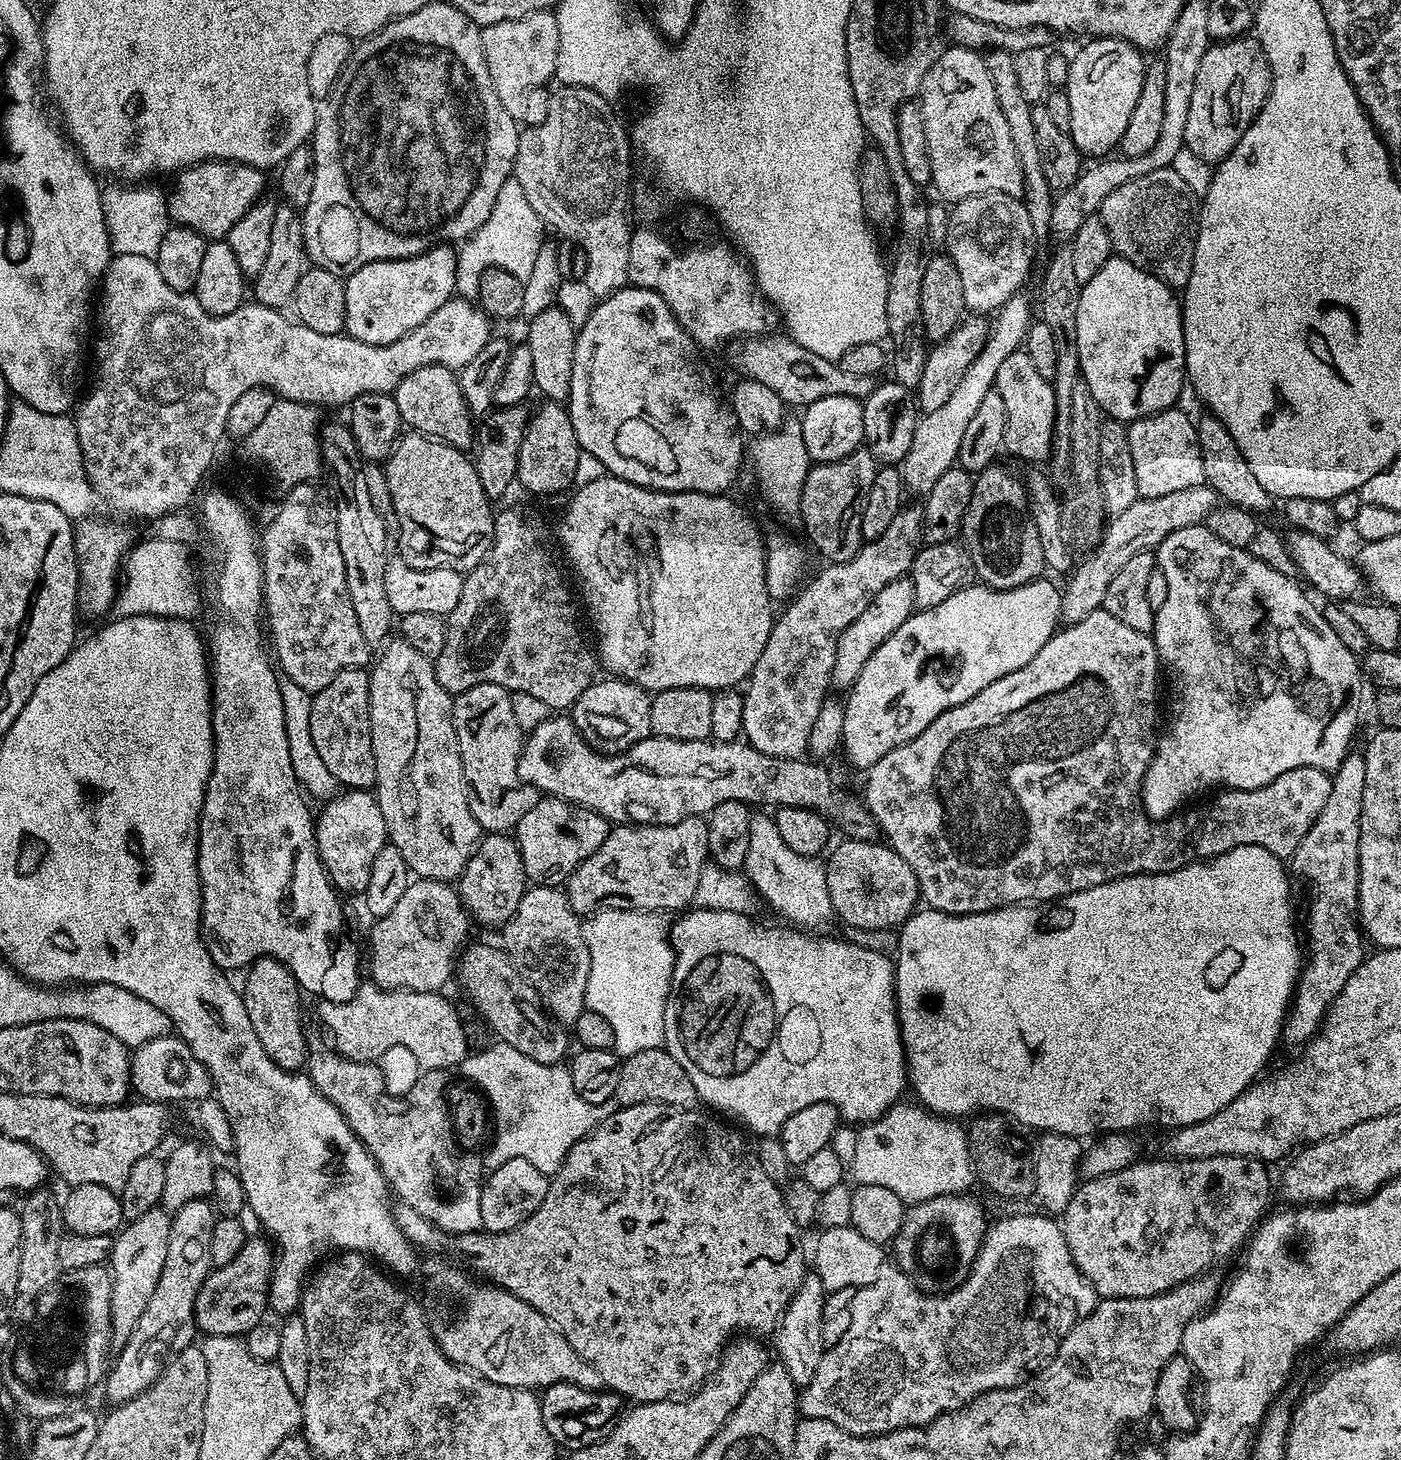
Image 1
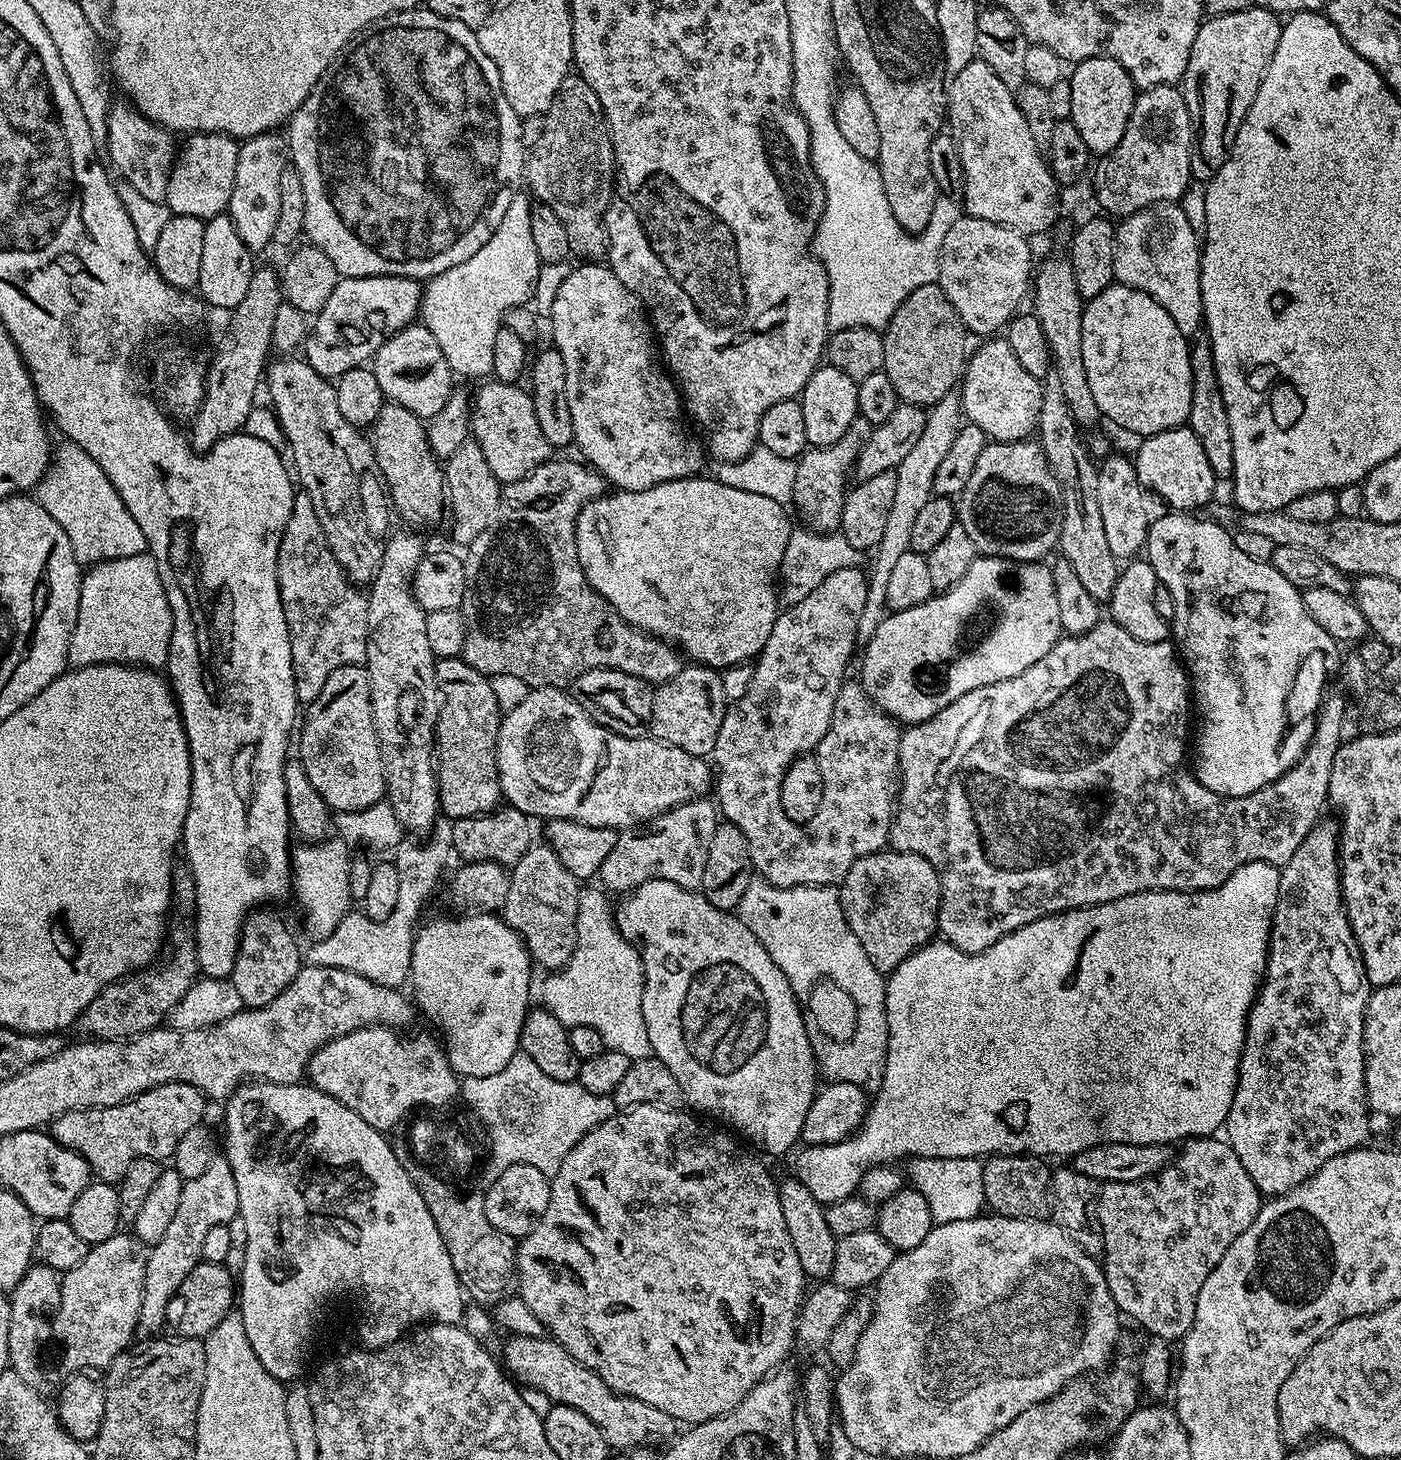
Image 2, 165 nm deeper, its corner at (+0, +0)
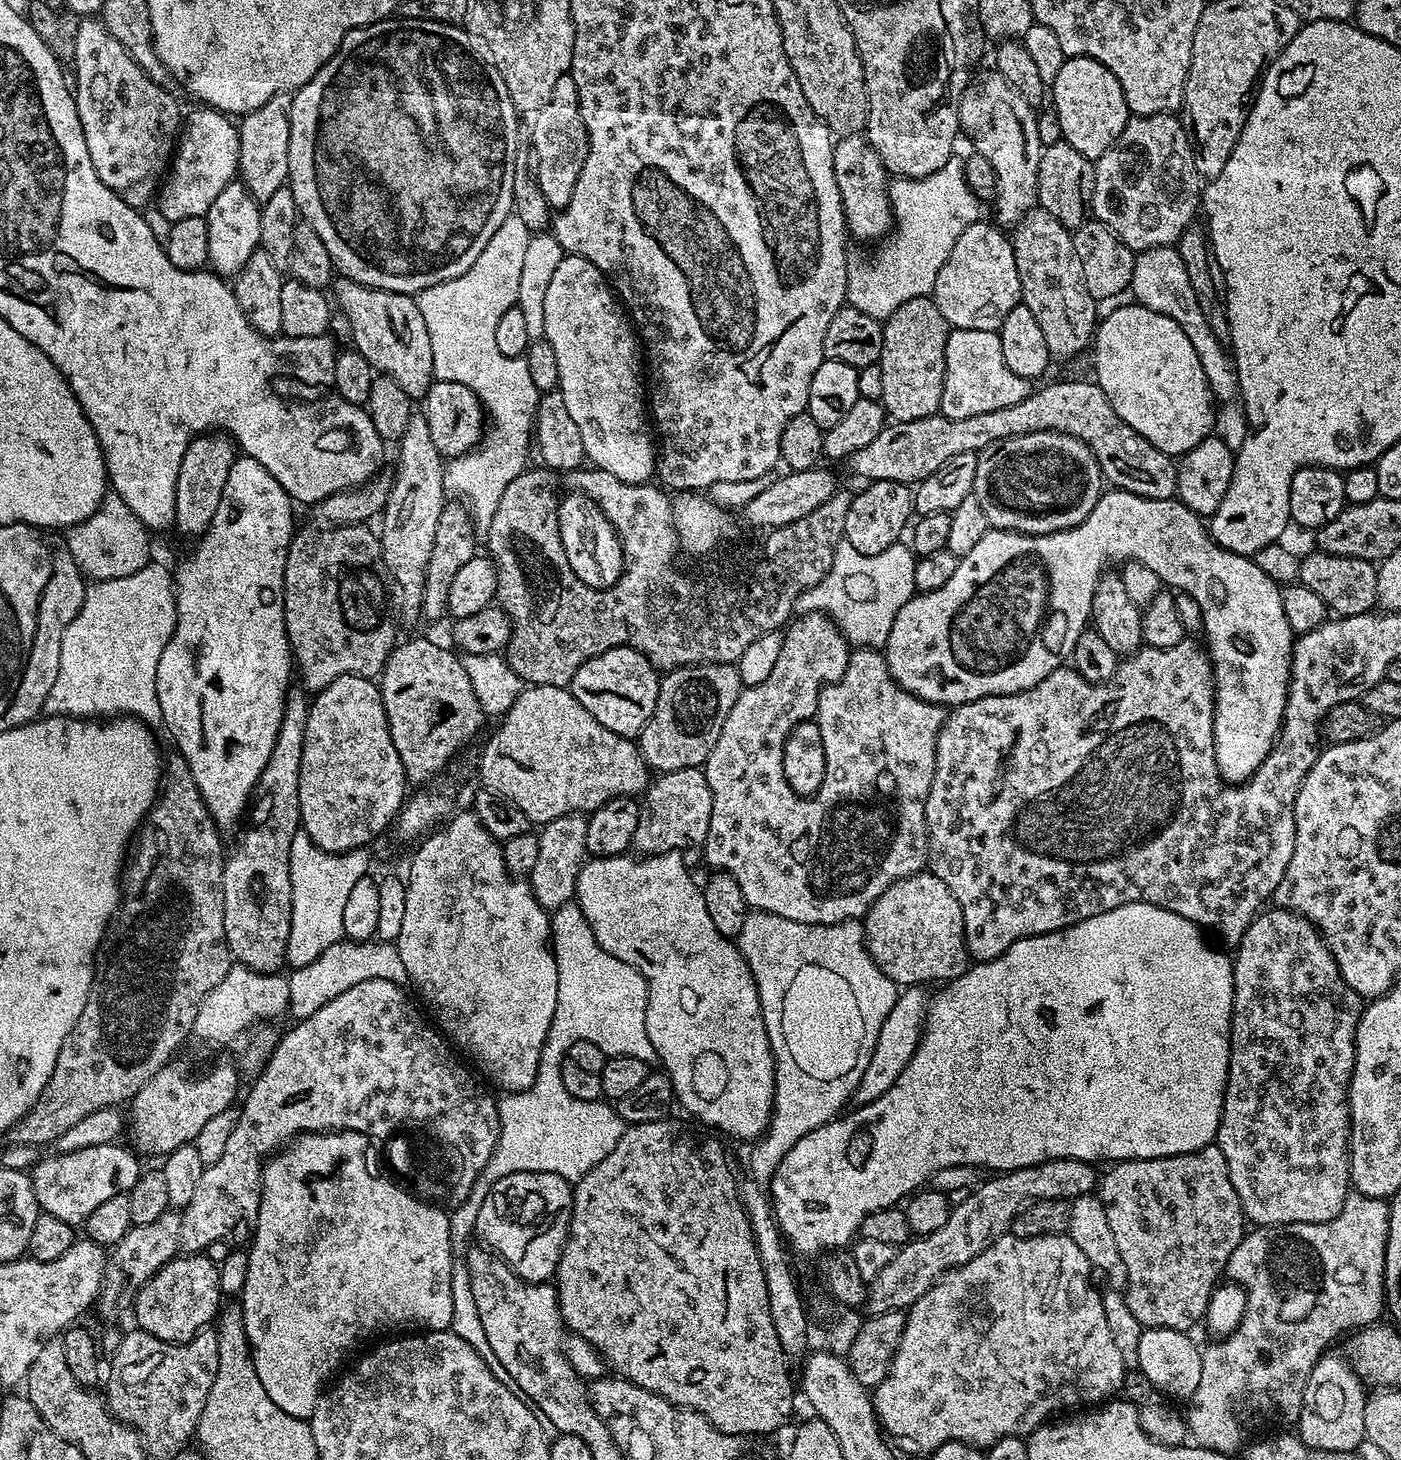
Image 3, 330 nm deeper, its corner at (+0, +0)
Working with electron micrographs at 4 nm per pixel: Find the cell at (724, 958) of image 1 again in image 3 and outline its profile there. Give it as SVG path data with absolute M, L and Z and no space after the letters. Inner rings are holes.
M667 852L661 856L645 856L643 858L637 858L632 854L598 856L581 863L574 902L580 907L590 930L594 934L594 938L598 942L598 946L602 946L602 950L614 954L614 958L634 966L634 970L638 970L643 974L648 987L646 1034L650 1034L650 1042L654 1042L654 1050L660 1059L659 1067L670 1078L672 1090L678 1104L681 1104L690 1115L697 1116L702 1123L717 1128L717 1130L712 1129L717 1133L725 1132L726 1135L733 1136L736 1140L755 1142L764 1135L772 1117L772 1096L776 1092L776 1059L772 1056L770 1038L766 1034L758 990L750 966L744 960L744 955L735 943L729 937L720 935L718 930L714 930L714 922L711 921L710 913L706 910L701 885L698 880L696 884L695 878L688 871L690 871L690 868L685 857L678 852Z

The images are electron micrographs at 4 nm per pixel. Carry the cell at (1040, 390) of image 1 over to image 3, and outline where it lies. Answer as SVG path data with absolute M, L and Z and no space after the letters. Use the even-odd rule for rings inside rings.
M952 328L949 336L946 338L945 348L945 384L942 386L941 404L939 415L946 418L974 418L974 414L986 414L989 410L1002 410L1002 406L1014 406L1014 402L1022 402L1029 394L1029 381L1023 380L1010 366L1006 366L1006 358L1002 358L1002 342L996 332L987 332L986 330L962 330L961 328Z

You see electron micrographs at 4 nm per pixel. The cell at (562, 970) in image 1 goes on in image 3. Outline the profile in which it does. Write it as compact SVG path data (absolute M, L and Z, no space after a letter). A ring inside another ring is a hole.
M571 812L562 814L562 818L554 818L539 829L538 862L534 862L532 867L530 883L534 898L545 910L555 910L575 897L580 866L586 856L584 839L587 825L587 815Z

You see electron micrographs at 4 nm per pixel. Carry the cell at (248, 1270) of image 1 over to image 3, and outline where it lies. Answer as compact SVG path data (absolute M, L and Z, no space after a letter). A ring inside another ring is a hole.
M180 1254L166 1262L136 1291L135 1327L171 1344L184 1344L209 1327L222 1308L220 1269L203 1254Z

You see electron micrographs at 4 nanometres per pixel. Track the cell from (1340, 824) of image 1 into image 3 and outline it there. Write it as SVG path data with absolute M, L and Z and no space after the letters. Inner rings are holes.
M1269 907L1261 911L1252 925L1235 945L1232 977L1232 1049L1228 1063L1228 1085L1224 1091L1224 1109L1216 1131L1215 1147L1222 1150L1226 1166L1230 1170L1230 1182L1238 1190L1245 1221L1256 1226L1270 1224L1329 1224L1342 1210L1350 1195L1350 1133L1352 1123L1348 1113L1348 1087L1356 1057L1356 1027L1360 1021L1362 998L1342 978L1330 950L1315 926L1303 916L1286 908Z

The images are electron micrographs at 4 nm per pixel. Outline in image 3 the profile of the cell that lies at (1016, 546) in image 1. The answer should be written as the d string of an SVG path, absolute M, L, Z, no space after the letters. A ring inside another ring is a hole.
M1061 432L1022 434L1009 440L998 440L978 455L978 474L974 474L972 495L978 498L986 514L989 529L1001 532L1021 532L1041 536L1076 528L1094 510L1102 495L1100 467L1090 450L1078 438Z

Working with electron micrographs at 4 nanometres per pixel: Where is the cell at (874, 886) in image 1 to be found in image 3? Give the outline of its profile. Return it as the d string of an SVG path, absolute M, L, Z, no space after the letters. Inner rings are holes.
M930 870L916 872L913 876L907 876L891 884L870 906L870 910L862 917L862 923L864 925L864 947L872 955L872 961L880 967L882 974L889 976L898 986L928 986L931 980L940 980L939 982L956 980L962 974L966 974L966 970L970 966L968 947L964 941L962 906L958 906L958 898L954 898L954 894L950 894L950 886L946 886L946 882L942 882L942 878L938 878Z

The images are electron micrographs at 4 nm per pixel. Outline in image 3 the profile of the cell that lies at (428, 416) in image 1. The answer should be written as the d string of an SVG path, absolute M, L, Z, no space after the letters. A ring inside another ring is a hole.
M347 278L337 279L335 288L334 304L348 319L355 351L360 352L379 375L398 382L408 396L423 398L434 379L434 350L430 350L430 330L426 330L426 318L422 318L422 310L418 310L416 296L368 288Z

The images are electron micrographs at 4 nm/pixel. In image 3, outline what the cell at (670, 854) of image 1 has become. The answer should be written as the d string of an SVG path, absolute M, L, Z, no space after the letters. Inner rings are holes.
M703 767L661 772L649 783L643 793L640 813L638 814L638 830L634 830L632 848L641 857L661 856L667 852L678 852L686 857L689 865L695 866L696 863L699 865L702 860L701 849L703 849L706 842L706 830L710 830L711 813L712 795L710 794L710 782L706 782L706 774Z

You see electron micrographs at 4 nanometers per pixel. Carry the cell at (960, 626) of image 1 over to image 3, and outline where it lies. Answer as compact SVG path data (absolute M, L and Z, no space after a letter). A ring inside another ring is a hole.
M1108 490L1101 495L1100 501L1094 506L1092 513L1076 528L1067 528L1061 532L1051 532L1041 536L1027 536L1021 532L989 530L974 545L974 550L970 550L970 554L957 559L954 574L946 582L946 586L938 586L938 590L933 592L921 592L913 596L910 602L906 602L906 606L902 606L902 610L898 610L898 618L894 618L894 626L890 626L890 638L884 643L882 649L890 674L894 678L894 682L898 682L898 686L902 686L910 694L914 694L931 704L941 706L955 706L987 696L1001 696L1002 694L1014 694L1022 690L1030 690L1034 686L1038 686L1038 682L1042 682L1042 678L1046 678L1054 669L1061 667L1071 657L1079 636L1089 627L1092 599L1100 577L1104 575L1109 566L1120 566L1125 562L1135 562L1154 570L1154 574L1158 574L1161 585L1176 592L1190 594L1190 598L1194 598L1194 602L1198 602L1198 610L1202 610L1202 622L1204 623L1202 636L1207 641L1208 659L1213 663L1212 683L1216 686L1214 758L1220 771L1220 777L1225 782L1229 784L1244 783L1245 780L1249 780L1256 773L1258 766L1262 766L1266 754L1270 754L1270 750L1276 744L1277 736L1280 735L1280 724L1284 721L1284 707L1288 697L1288 682L1292 674L1294 633L1290 630L1290 622L1286 622L1286 614L1282 611L1281 585L1275 584L1270 577L1262 574L1262 570L1258 570L1255 559L1239 556L1222 546L1218 546L1216 541L1212 539L1211 531L1206 527L1205 521L1195 512L1191 512L1185 504L1181 504L1179 499L1176 498L1155 500L1154 498L1142 498L1138 494L1130 494L1129 492Z

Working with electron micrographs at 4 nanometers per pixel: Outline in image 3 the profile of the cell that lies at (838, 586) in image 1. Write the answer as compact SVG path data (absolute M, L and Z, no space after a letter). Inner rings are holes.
M822 612L796 616L783 629L783 634L782 650L778 650L778 659L774 662L774 670L770 670L770 678L766 678L766 682L758 682L758 686L741 689L737 702L734 702L734 710L726 714L722 734L718 734L718 742L714 742L714 750L710 750L708 761L702 766L706 782L710 782L712 795L710 830L706 830L702 860L705 865L709 864L709 869L731 874L734 882L738 882L749 909L778 914L782 918L807 924L841 924L847 920L860 920L891 884L907 876L913 876L916 872L925 871L928 863L926 798L930 794L930 782L934 778L936 739L940 727L944 725L946 712L941 705L926 702L898 686L898 682L894 682L890 674L883 651L875 648L856 648L848 656L850 645L831 616L825 616ZM813 717L822 730L822 750L826 750L826 778L822 778L819 792L809 800L809 797L799 796L794 794L794 790L790 790L790 782L786 782L786 774L782 770L782 750L786 746L786 738L790 738L790 730Z

